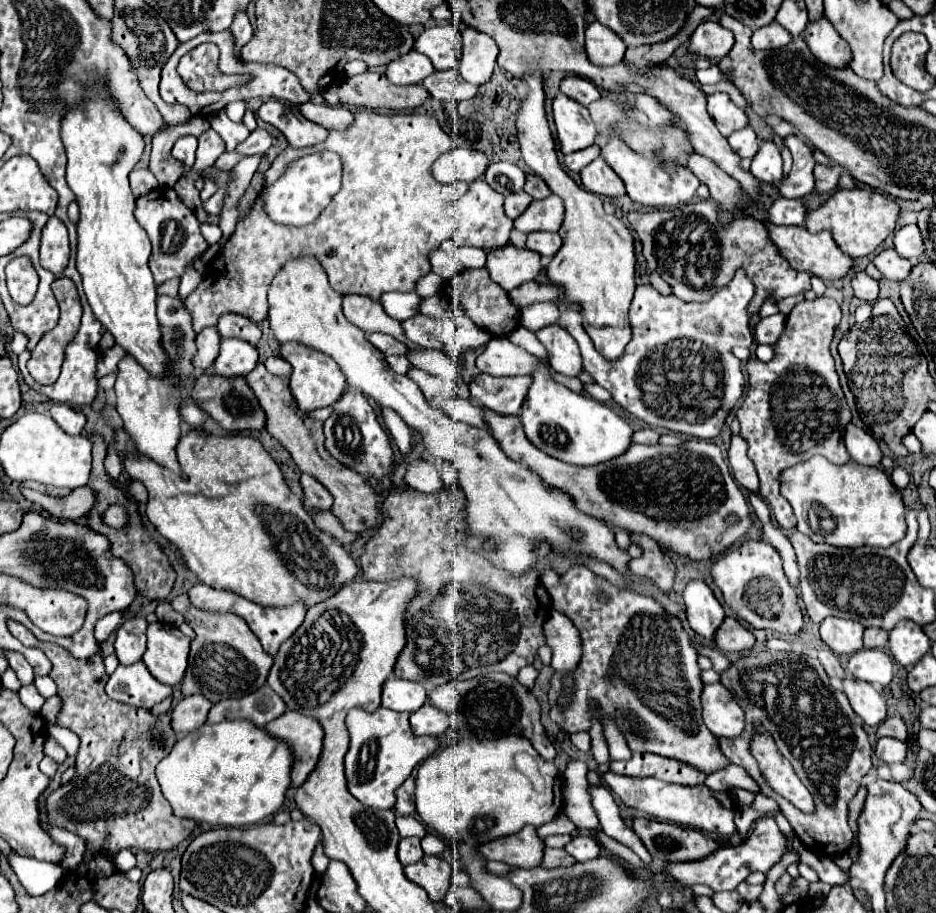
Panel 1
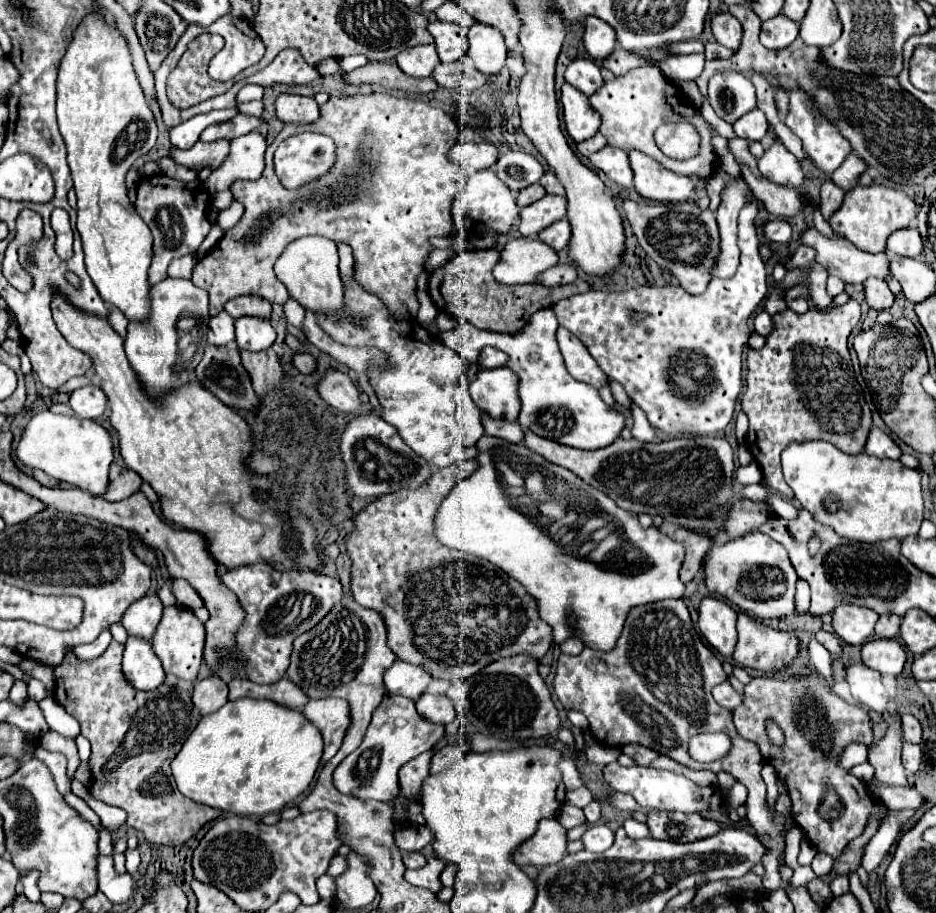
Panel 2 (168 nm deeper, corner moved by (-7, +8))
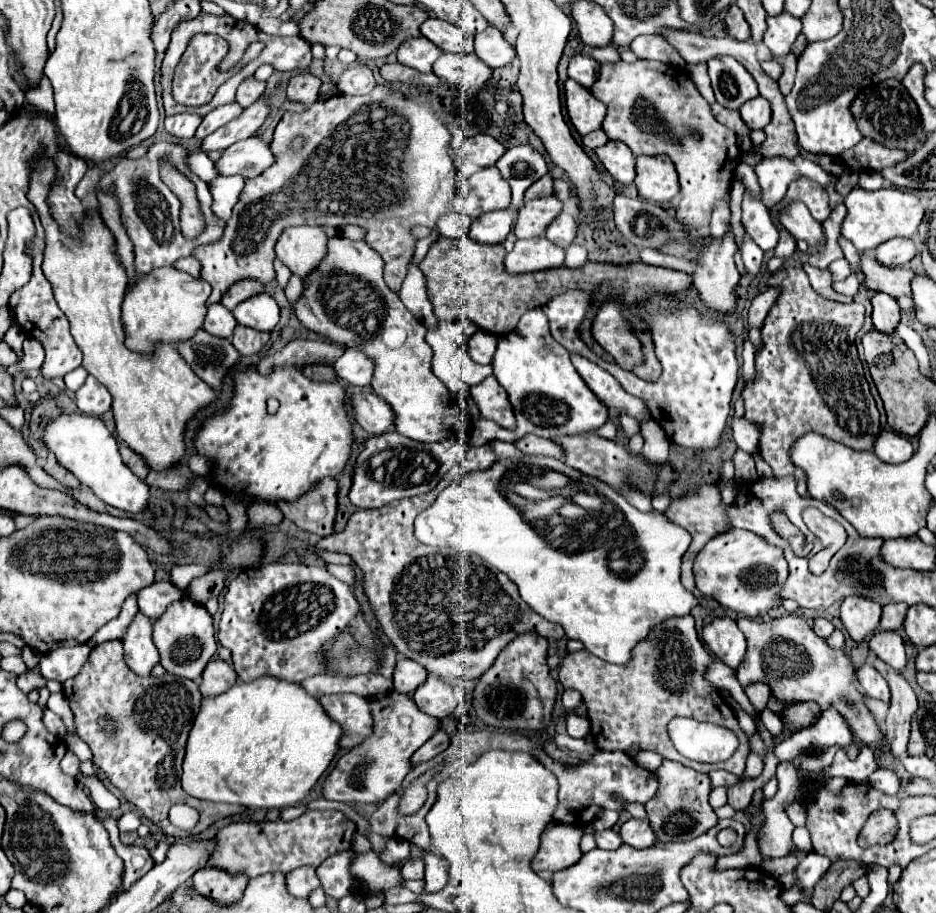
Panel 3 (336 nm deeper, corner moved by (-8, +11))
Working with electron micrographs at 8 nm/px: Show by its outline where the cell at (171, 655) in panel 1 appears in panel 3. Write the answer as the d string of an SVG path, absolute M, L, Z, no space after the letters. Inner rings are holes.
M181 598L181 600L169 604L165 614L153 622L153 642L159 650L163 668L173 676L181 676L181 678L189 678L189 680L197 680L201 676L207 662L211 660L211 656L217 650L217 644L213 638L211 616L207 614L205 606L193 604L187 598Z

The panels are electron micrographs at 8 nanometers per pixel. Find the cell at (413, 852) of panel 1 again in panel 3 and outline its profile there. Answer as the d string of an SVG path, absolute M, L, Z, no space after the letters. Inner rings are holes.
M409 858L401 866L401 872L403 872L403 878L407 880L421 880L425 874L425 864L421 858Z

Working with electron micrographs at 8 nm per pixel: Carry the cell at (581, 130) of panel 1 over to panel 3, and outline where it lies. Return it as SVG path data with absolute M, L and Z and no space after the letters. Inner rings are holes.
M567 78L563 86L565 86L567 114L579 136L585 136L601 128L601 122L605 118L605 104L593 98L587 88L583 88L571 78Z

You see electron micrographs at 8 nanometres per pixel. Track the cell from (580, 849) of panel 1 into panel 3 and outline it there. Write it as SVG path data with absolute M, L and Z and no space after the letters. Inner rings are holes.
M609 828L609 830L597 830L595 832L595 842L597 842L597 848L603 848L603 850L615 850L623 844L621 836L617 830Z

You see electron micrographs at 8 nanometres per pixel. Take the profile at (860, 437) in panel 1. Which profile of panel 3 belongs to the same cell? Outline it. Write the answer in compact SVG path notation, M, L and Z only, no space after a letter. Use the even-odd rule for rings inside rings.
M883 430L875 440L875 454L883 462L897 464L897 462L905 462L911 458L913 446L905 436L901 436L893 430Z

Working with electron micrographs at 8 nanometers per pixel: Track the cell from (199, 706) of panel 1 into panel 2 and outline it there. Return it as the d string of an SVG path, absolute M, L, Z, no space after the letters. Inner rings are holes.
M216 675L206 677L194 685L192 701L200 715L218 711L228 701L228 685L224 685L224 681Z

